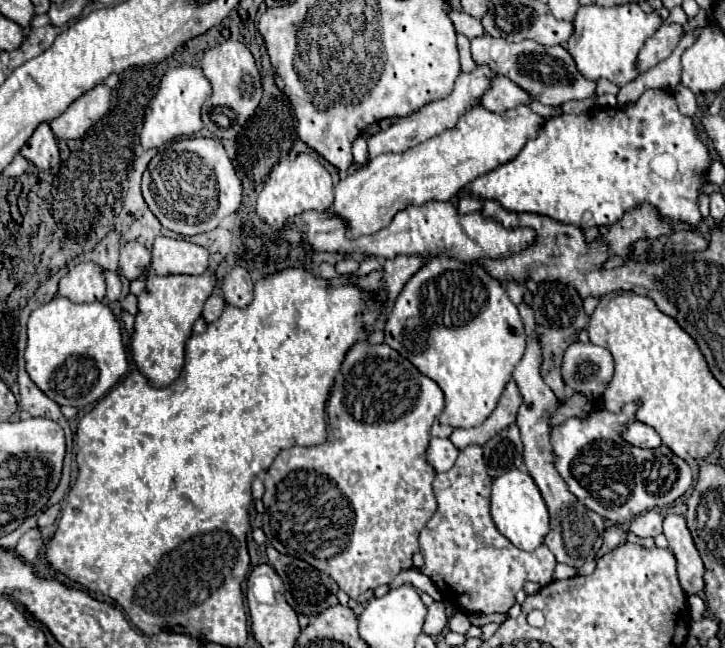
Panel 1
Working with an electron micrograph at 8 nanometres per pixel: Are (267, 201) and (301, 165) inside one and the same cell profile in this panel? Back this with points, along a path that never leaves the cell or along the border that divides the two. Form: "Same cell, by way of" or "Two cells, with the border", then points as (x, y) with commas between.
Same cell, by way of (268, 196)

